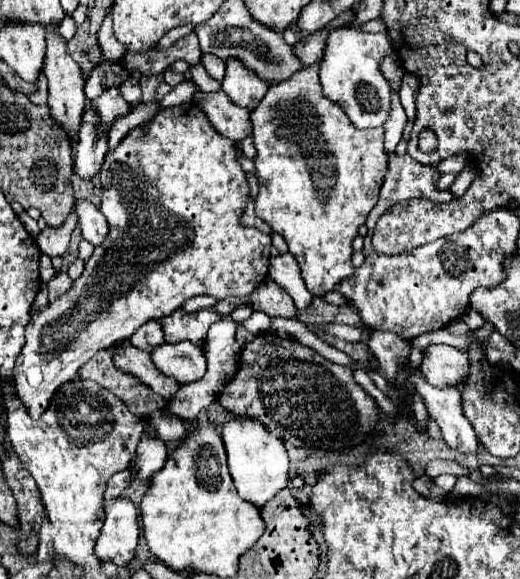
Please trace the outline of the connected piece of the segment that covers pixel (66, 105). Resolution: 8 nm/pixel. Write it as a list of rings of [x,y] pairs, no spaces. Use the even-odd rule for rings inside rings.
[[[52,23],[52,27],[46,27],[46,57],[44,57],[44,75],[48,79],[48,107],[52,117],[64,127],[64,131],[70,135],[70,139],[78,139],[78,129],[80,129],[80,117],[86,105],[86,95],[84,95],[84,79],[80,73],[78,63],[68,53],[66,41],[56,35],[60,23]]]

